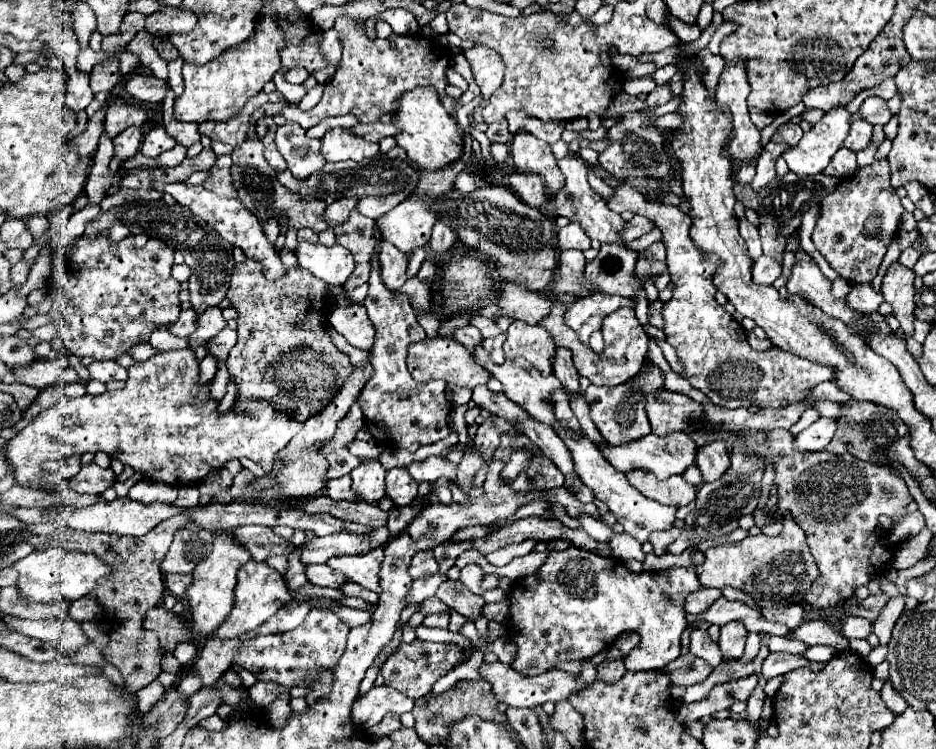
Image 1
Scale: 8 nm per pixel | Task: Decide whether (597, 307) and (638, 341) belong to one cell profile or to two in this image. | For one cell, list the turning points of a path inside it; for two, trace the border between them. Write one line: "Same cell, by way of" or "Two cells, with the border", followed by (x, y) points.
Two cells, with the border (601, 329), (604, 317), (611, 315), (612, 313), (614, 313), (614, 311), (617, 311), (621, 308), (629, 307), (630, 309), (634, 309)

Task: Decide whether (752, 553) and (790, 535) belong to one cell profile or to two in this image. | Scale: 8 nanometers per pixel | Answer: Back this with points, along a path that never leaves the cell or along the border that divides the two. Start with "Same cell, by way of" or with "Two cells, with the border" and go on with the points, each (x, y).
Same cell, by way of (773, 542)

